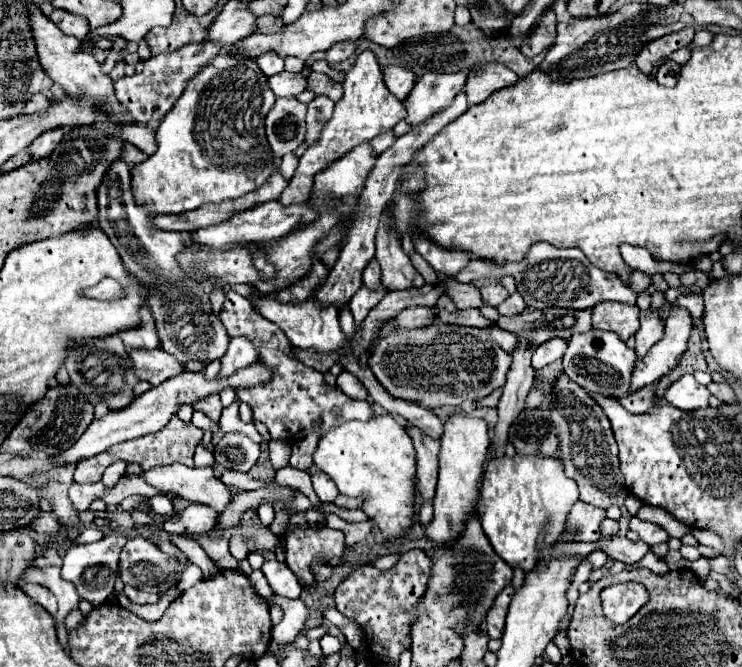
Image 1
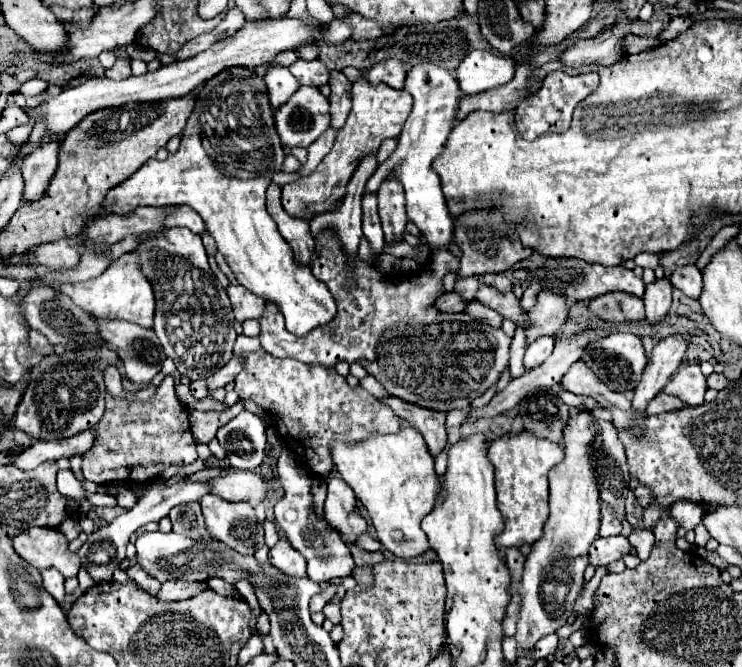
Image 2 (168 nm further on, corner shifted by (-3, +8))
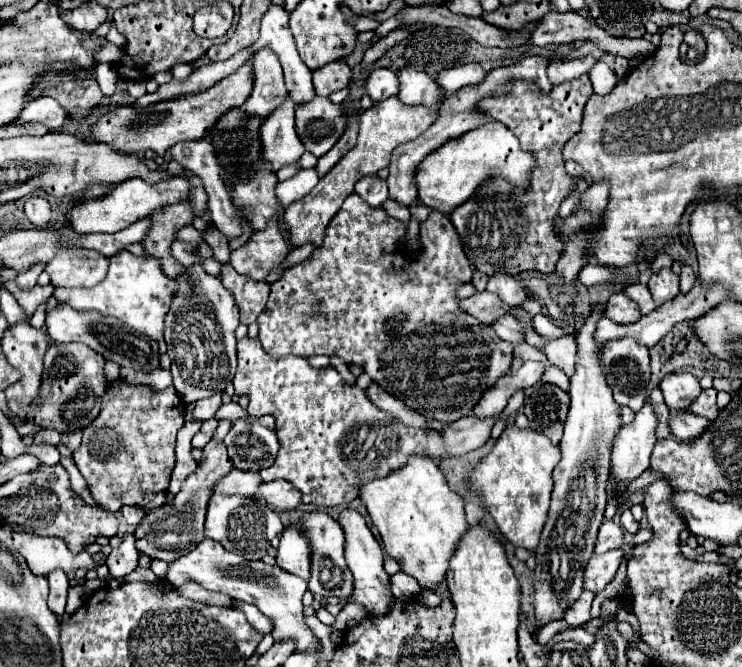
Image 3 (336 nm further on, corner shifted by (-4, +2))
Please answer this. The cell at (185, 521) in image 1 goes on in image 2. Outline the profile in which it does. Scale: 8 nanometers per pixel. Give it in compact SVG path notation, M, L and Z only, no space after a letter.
M214 494L202 496L200 506L210 534L236 552L248 556L264 546L264 528L256 520L252 506L228 502Z

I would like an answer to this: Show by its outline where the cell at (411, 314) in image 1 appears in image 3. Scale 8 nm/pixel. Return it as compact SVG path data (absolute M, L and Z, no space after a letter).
M479 292L471 298L461 300L461 308L467 314L475 316L485 326L491 326L495 320L499 320L509 312L509 306L497 294L491 294L491 292Z

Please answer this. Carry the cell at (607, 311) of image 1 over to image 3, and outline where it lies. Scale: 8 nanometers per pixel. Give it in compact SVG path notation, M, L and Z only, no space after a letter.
M613 294L605 306L605 316L615 324L633 324L641 318L641 312L627 294Z

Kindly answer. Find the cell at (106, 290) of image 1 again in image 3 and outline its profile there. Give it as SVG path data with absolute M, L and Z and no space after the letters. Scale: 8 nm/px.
M121 250L111 258L109 272L103 282L93 288L55 288L55 298L59 302L69 302L77 310L97 310L101 314L109 314L131 326L133 330L153 338L159 342L161 352L165 350L163 340L163 320L169 312L171 298L177 294L179 284L161 274L161 266L155 258L137 258L127 250Z

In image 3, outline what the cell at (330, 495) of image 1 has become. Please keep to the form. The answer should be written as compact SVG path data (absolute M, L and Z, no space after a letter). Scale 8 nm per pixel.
M343 510L341 516L339 516L339 524L341 524L341 528L345 532L345 540L347 540L345 542L345 558L347 558L349 570L353 572L353 578L355 578L355 590L348 598L347 603L361 602L371 616L385 616L385 614L389 614L395 598L393 598L393 592L391 592L389 574L383 568L385 556L381 552L379 542L375 540L371 530L367 528L363 516L359 512L355 512L355 510Z

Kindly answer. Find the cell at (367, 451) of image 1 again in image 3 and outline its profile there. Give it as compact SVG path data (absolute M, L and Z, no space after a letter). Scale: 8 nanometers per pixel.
M409 458L401 470L361 486L361 500L379 530L385 552L397 560L401 572L413 576L423 590L435 590L447 574L449 558L467 532L463 500L449 490L441 470L429 458Z

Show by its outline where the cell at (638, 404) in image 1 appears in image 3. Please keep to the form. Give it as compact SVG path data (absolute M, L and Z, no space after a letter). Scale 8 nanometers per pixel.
M675 412L669 418L669 426L673 430L673 434L683 440L683 442L693 442L697 438L701 438L707 432L709 420L701 418L701 416L693 416L689 412Z

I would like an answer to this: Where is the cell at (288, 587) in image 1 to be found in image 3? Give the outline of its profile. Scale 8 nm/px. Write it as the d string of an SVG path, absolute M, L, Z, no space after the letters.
M287 526L281 532L281 542L277 548L277 566L287 570L289 574L297 574L305 580L311 576L311 546L309 538L297 528L297 526Z

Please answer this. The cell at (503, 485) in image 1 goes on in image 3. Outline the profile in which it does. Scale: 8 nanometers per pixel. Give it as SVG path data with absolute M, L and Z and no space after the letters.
M507 426L503 434L497 438L493 450L487 456L483 456L481 462L469 472L467 482L471 490L475 490L483 498L487 512L491 514L497 528L511 544L523 546L523 548L537 548L539 536L547 522L547 512L549 512L549 500L551 500L551 490L553 490L551 474L559 460L561 460L559 446L553 446L545 434L535 432L535 430L521 430L517 426Z

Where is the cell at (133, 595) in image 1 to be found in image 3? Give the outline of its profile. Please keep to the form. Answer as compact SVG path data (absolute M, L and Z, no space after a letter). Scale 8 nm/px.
M135 568L131 574L125 576L125 582L157 582L159 578L151 572L151 568Z

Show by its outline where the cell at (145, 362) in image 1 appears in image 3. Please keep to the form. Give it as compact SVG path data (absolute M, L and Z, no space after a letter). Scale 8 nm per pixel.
M57 304L47 312L47 322L45 328L55 342L83 342L89 348L97 350L105 360L113 360L119 366L127 366L133 370L143 370L151 372L159 368L159 346L153 342L149 336L135 332L133 328L127 328L121 320L113 316L105 316L97 310L81 312L71 308L69 304Z

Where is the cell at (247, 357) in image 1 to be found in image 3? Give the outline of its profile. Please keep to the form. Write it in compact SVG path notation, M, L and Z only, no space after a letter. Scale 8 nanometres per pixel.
M213 394L211 398L203 398L201 402L197 402L195 408L193 408L193 412L191 412L191 416L197 422L205 422L205 420L209 420L209 418L215 416L215 412L219 410L219 406L221 406L221 394Z

